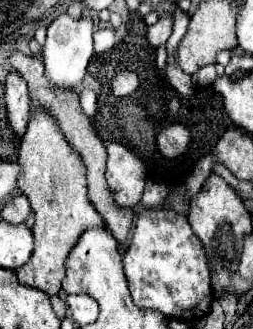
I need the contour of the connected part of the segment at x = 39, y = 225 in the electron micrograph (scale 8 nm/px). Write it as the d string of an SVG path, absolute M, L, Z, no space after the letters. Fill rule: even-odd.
M34 109L28 121L24 143L20 147L18 163L22 165L22 177L18 179L20 191L28 197L34 211L34 253L22 269L16 269L18 281L34 289L42 289L46 295L58 295L64 271L64 261L78 243L80 233L92 227L106 227L102 215L86 197L86 173L74 147L58 133L56 121L42 109Z

